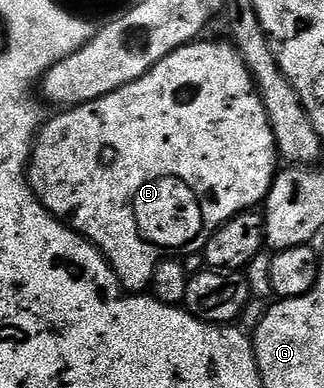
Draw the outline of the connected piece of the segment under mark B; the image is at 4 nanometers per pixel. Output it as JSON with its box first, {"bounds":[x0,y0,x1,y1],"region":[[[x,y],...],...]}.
{"bounds":[28,40,278,292],"region":[[[197,40],[187,42],[179,46],[166,60],[158,60],[146,76],[118,88],[118,92],[110,92],[90,104],[82,104],[65,109],[57,118],[49,117],[40,127],[40,133],[36,136],[36,145],[32,147],[32,160],[28,163],[28,183],[32,185],[32,191],[36,199],[60,219],[64,225],[75,230],[76,233],[88,239],[116,273],[121,287],[128,292],[144,292],[151,287],[152,277],[158,268],[158,264],[165,258],[184,256],[180,254],[199,255],[210,236],[224,223],[235,218],[236,215],[259,207],[268,196],[268,190],[278,173],[278,155],[276,153],[276,141],[274,132],[270,128],[270,120],[266,116],[266,108],[260,103],[260,93],[252,83],[252,74],[246,68],[242,56],[236,51],[231,41],[204,42]]]}

